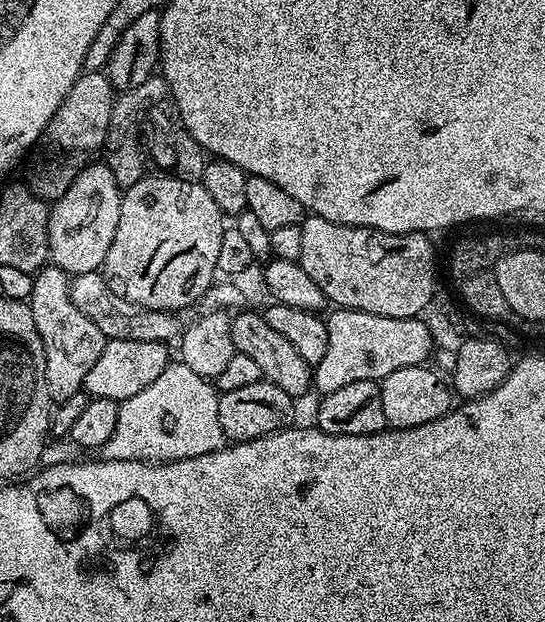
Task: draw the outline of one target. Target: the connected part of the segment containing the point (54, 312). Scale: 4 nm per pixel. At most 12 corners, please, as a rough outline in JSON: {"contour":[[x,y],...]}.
{"contour":[[63,269],[33,275],[49,398],[82,391],[105,335],[75,309]]}

